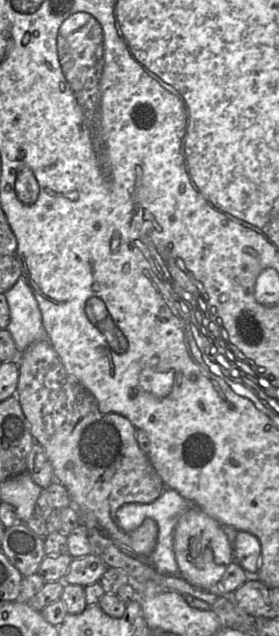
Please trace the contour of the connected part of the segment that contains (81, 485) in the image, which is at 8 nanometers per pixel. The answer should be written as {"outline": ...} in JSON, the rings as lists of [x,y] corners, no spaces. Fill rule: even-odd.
{"outline":[[[48,340],[31,344],[17,357],[19,379],[16,396],[30,425],[30,432],[45,450],[52,466],[54,480],[68,491],[72,503],[91,510],[102,528],[114,540],[131,549],[141,557],[149,557],[157,544],[159,527],[155,520],[147,518],[142,525],[131,532],[122,531],[115,514],[118,508],[129,503],[149,504],[166,489],[149,457],[136,440],[136,428],[124,416],[115,412],[100,411],[96,400],[65,369],[57,352]]]}

